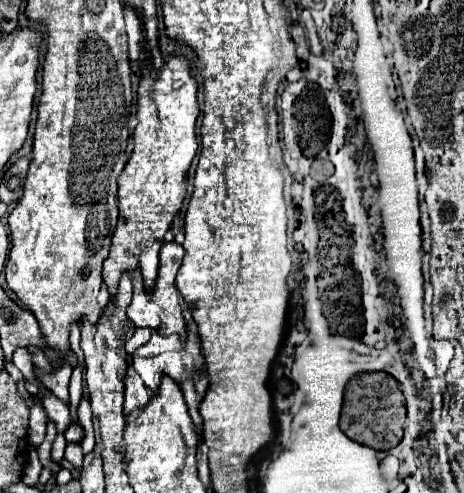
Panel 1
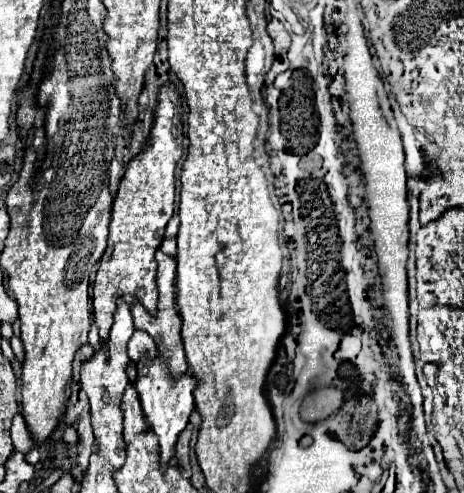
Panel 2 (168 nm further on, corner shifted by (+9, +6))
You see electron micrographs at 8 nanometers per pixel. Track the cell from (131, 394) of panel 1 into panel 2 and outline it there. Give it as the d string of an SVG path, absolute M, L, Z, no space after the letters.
M129 382L127 392L123 394L123 436L125 436L125 442L131 442L133 436L143 430L147 430L147 422L143 420L143 410L141 410L135 386L133 386L133 382Z

